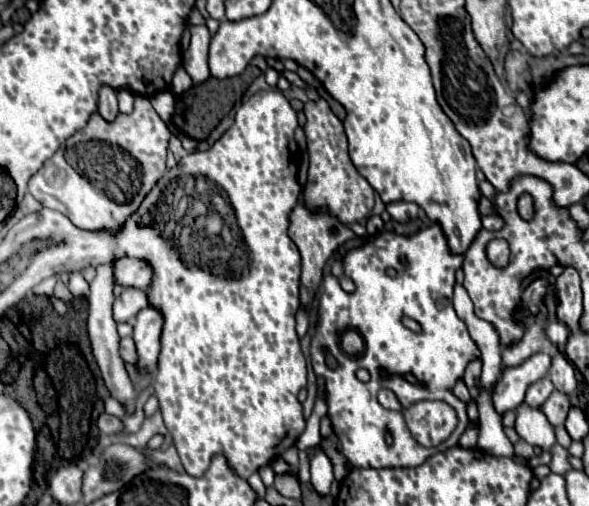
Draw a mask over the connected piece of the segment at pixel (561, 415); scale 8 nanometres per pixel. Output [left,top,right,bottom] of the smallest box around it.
[542,391,570,427]

